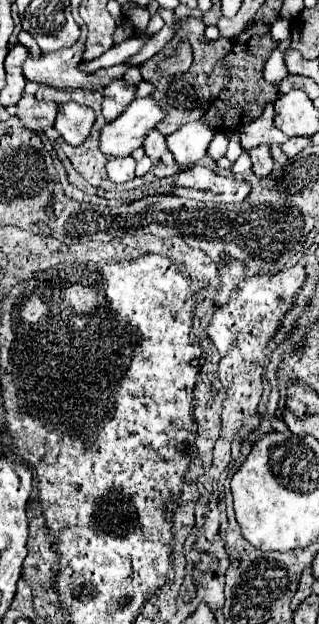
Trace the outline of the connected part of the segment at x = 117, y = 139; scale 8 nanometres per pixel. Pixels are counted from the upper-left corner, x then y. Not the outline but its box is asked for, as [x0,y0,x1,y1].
[99,97,165,157]

